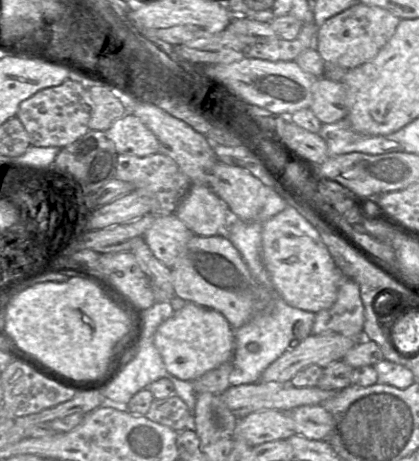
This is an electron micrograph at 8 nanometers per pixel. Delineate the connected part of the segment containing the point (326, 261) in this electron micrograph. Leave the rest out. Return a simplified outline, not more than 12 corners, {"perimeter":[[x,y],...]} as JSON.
{"perimeter":[[291,205],[264,222],[261,258],[291,307],[330,308],[342,274]]}

